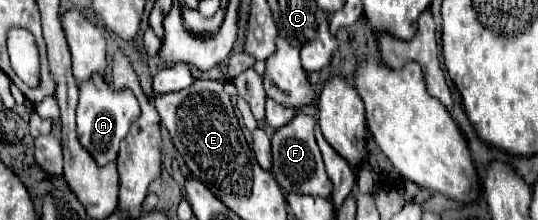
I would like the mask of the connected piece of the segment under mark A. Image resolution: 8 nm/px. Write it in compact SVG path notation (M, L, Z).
M101 74L79 84L79 142L97 160L97 164L107 164L117 158L119 144L127 136L133 120L141 114L137 98L129 90L115 90Z

